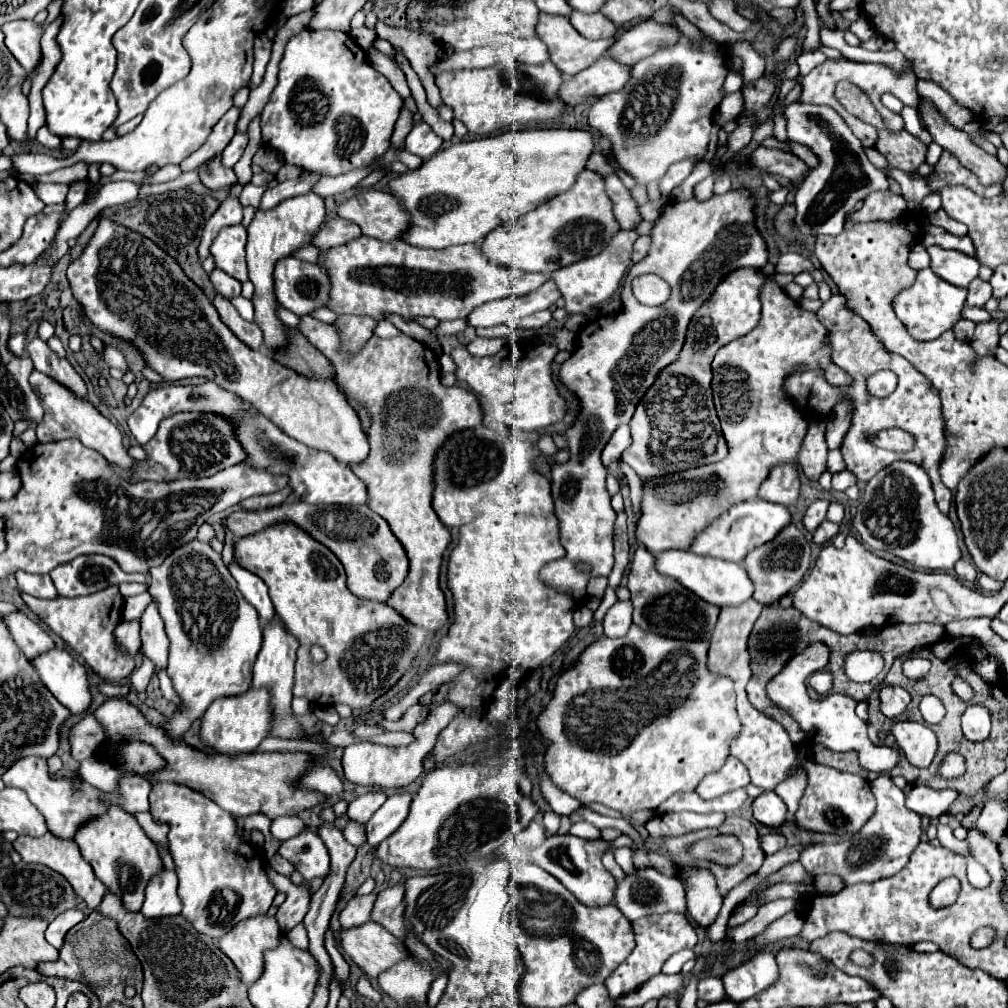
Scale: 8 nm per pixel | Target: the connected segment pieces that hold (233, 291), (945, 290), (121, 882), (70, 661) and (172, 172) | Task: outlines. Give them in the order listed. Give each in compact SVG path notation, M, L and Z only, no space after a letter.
M214 268L214 270L210 272L210 282L214 284L216 292L222 294L224 298L228 298L228 300L234 298L234 296L238 296L238 294L240 294L240 288L242 288L240 282L236 282L232 276L224 274L220 268Z
M926 268L926 270L918 272L912 286L908 286L896 294L892 308L894 308L896 316L904 322L906 330L916 340L934 340L945 331L954 328L954 324L960 320L960 310L964 308L964 300L966 300L966 288L946 284L944 280L936 278L936 274L932 274L930 268Z
M108 806L108 814L96 818L96 822L88 822L80 834L76 834L74 842L78 844L86 862L90 862L96 878L116 894L128 912L140 912L144 904L144 890L148 882L164 870L158 846L144 834L134 816L124 814L116 806Z
M54 648L48 654L34 658L32 664L40 670L40 678L48 690L72 714L78 716L90 708L92 692L86 670L66 650Z
M166 165L161 167L153 175L144 178L144 184L158 184L176 179L181 174L179 165Z

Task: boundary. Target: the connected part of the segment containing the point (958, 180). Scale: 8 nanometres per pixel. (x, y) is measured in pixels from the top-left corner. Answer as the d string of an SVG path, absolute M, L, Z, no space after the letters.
M942 152L938 164L934 166L934 172L928 176L928 184L934 192L938 192L946 186L960 184L960 186L966 186L966 188L970 188L972 192L976 192L978 196L984 196L984 198L993 198L1003 190L1003 186L999 184L982 186L976 180L976 176L970 170L966 170L964 166L960 166L958 158L954 154L948 154L948 152Z

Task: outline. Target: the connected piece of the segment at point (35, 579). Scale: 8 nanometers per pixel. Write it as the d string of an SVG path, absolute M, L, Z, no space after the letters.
M16 574L16 582L20 586L20 590L24 590L30 596L36 598L46 598L46 600L54 600L58 598L56 588L52 586L52 580L48 574Z

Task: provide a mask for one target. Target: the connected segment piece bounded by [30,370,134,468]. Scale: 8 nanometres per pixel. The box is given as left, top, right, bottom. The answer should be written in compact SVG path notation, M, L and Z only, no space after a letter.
M34 370L30 374L30 384L34 388L34 392L38 394L38 398L42 400L42 408L44 408L44 420L36 426L36 436L38 442L56 442L56 440L64 440L64 438L78 438L84 446L98 450L106 460L118 464L118 466L132 466L134 458L130 458L126 454L126 448L122 446L122 436L118 432L118 428L104 418L88 400L78 398L76 394L72 394L70 388L66 388L64 384L56 382L54 378Z

